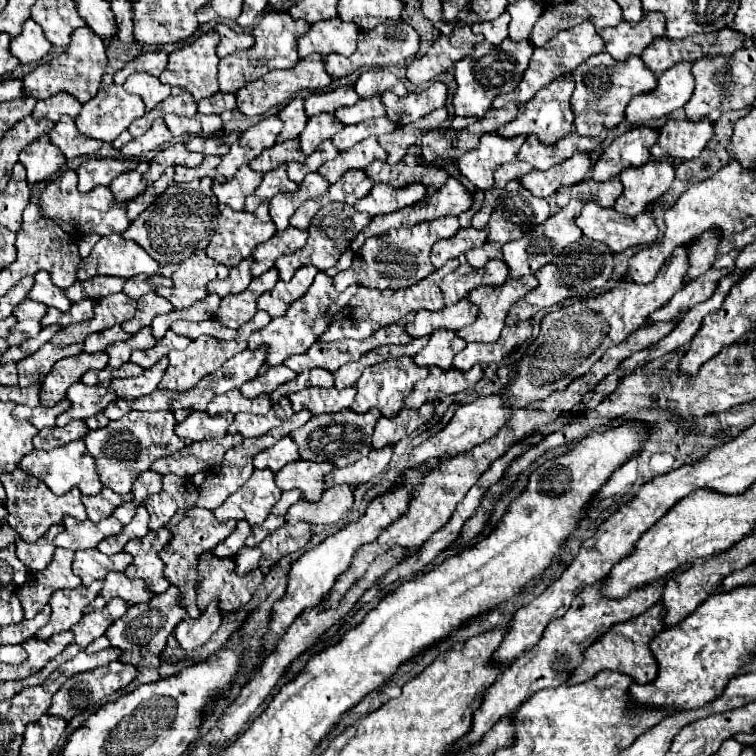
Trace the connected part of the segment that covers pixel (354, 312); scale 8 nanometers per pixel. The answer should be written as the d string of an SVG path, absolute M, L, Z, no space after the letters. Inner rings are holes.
M433 277L423 279L423 281L415 283L415 285L405 287L405 289L399 289L399 291L387 291L385 295L383 295L381 289L359 287L359 291L351 297L349 307L345 307L343 311L339 311L335 315L335 319L329 323L327 331L319 337L319 341L337 341L337 339L343 339L343 337L349 337L349 339L365 339L373 331L399 321L409 311L419 311L419 309L439 311L443 307L445 307L443 295L439 293L439 285L437 285L437 281Z

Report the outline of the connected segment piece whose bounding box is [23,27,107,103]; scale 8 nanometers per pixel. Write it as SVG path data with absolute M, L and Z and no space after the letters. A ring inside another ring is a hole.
M79 27L71 35L71 43L67 51L63 51L59 57L53 57L51 61L37 65L31 73L27 73L23 77L23 87L35 99L47 99L51 95L57 95L59 91L67 91L77 101L87 103L99 91L99 83L101 83L101 75L105 73L105 65L107 65L107 55L105 55L103 41L89 27Z

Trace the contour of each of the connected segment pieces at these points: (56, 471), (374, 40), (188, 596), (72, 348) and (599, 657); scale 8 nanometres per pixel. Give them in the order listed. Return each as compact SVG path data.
M73 441L51 451L31 451L31 455L25 455L19 461L19 467L25 473L41 479L55 495L63 495L73 487L79 487L83 495L97 495L103 487L99 483L99 475L95 473L95 459L87 453L87 447L83 441Z
M397 19L397 21L381 23L379 27L375 27L371 31L361 31L359 33L359 47L357 47L357 51L351 57L327 55L325 57L325 69L333 77L345 77L345 75L351 75L351 73L355 73L359 69L367 69L367 67L397 65L401 61L411 59L417 51L419 51L419 33L409 23Z
M193 507L187 511L177 511L171 521L167 523L167 529L173 533L173 539L163 547L163 551L159 553L163 563L165 563L165 577L179 587L181 595L183 595L183 607L187 607L187 613L197 619L201 615L199 607L197 607L197 585L199 585L199 555L203 555L205 551L211 551L211 547L215 547L217 543L221 543L227 535L231 535L231 531L235 529L235 521L217 521L215 515L207 509L201 507Z
M45 343L39 351L33 355L21 359L17 363L17 373L19 373L19 387L29 387L33 383L43 383L51 367L65 357L79 355L83 351L83 343L67 345L67 347L55 347L53 343Z
M659 605L647 609L645 613L637 615L635 619L623 621L613 625L607 633L603 633L593 645L589 645L583 653L583 663L571 673L567 679L567 685L577 685L583 681L589 681L595 673L609 669L619 671L629 677L633 677L635 683L651 683L657 675L657 661L653 653L649 651L649 641L663 629L663 609Z

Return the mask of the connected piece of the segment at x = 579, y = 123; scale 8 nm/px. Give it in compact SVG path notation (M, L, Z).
M607 52L587 57L575 71L575 91L571 97L571 109L575 113L575 131L579 135L599 135L603 127L615 127L625 121L625 107L631 97L653 91L657 87L655 75L643 67L643 59L637 55L627 57L623 63L615 61Z

